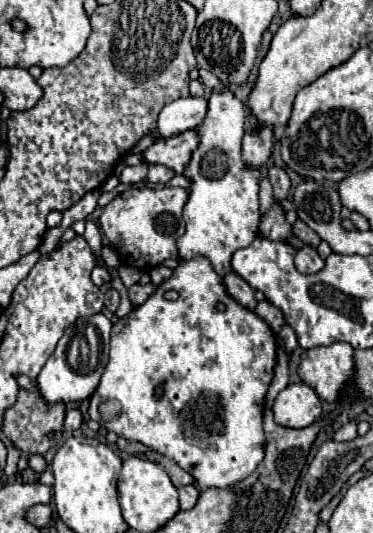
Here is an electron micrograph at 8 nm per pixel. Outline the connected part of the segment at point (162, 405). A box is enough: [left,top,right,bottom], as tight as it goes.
[90,257,276,491]

